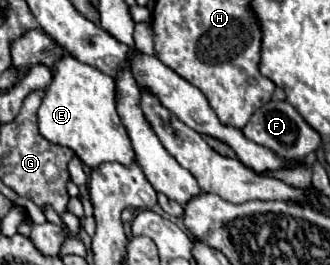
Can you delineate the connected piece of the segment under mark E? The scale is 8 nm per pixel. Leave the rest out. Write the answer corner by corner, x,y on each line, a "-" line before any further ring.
63,55
55,65
53,79
45,89
45,97
37,111
37,123
39,133
47,141
69,147
91,169
107,161
117,161
123,165
135,161
131,141
115,109
113,79
71,55

